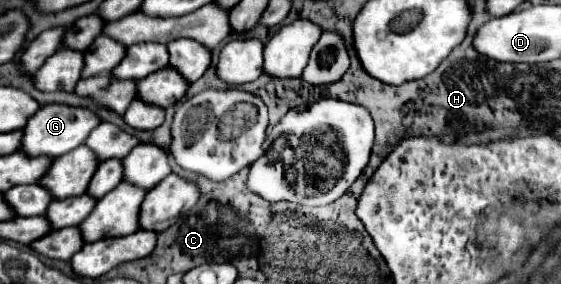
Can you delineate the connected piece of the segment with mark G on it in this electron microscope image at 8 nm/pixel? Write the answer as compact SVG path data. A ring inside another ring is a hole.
M55 103L39 107L37 113L23 127L23 137L21 137L19 151L25 153L27 157L41 157L41 155L47 155L51 159L61 157L61 155L73 151L75 147L83 145L85 139L87 139L87 133L91 133L91 129L95 125L99 125L99 119L89 109L55 105Z

